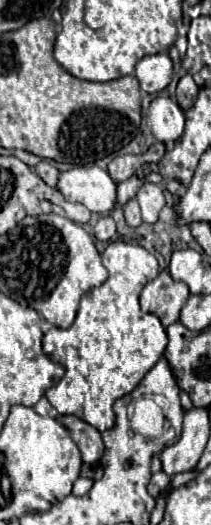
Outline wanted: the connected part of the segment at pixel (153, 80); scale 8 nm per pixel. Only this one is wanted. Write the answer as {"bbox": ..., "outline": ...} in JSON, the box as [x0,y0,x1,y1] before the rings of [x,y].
{"bbox":[134,53,172,95],"outline":[[[168,53],[144,57],[138,61],[134,75],[138,77],[140,89],[144,93],[150,93],[150,95],[158,93],[158,91],[166,89],[172,79],[172,61],[170,61]]]}

